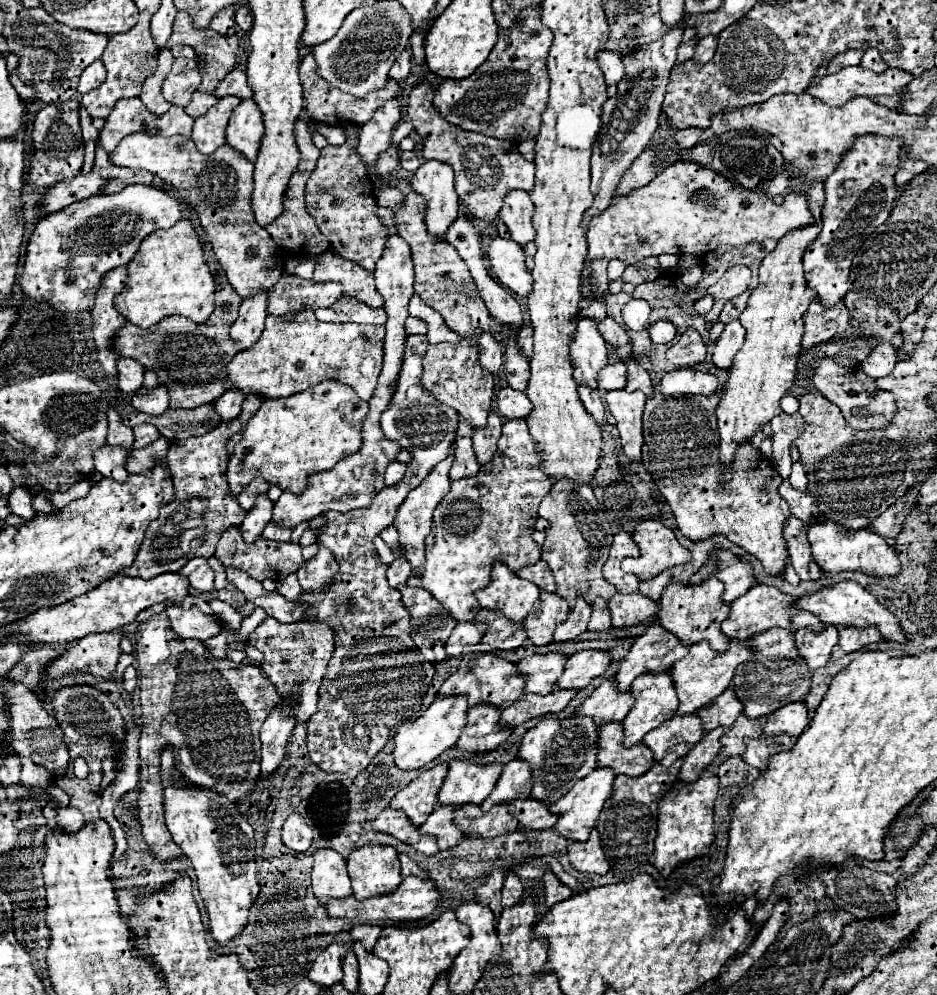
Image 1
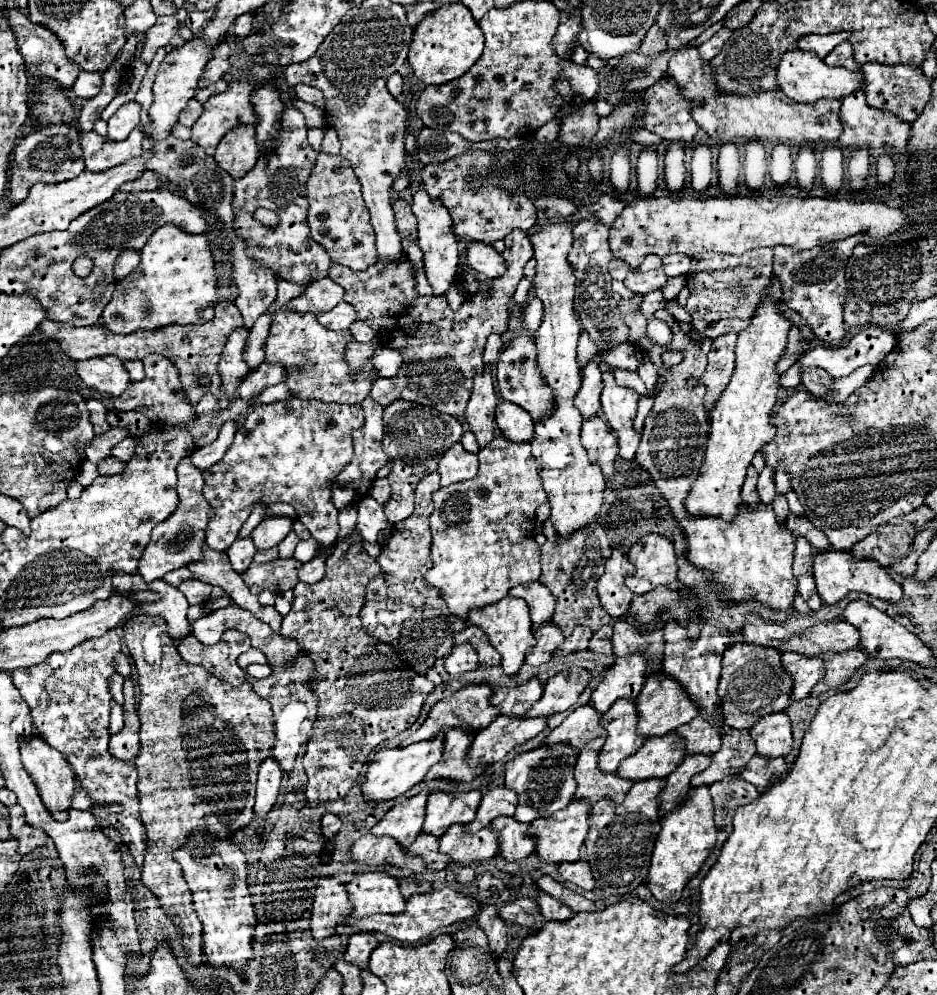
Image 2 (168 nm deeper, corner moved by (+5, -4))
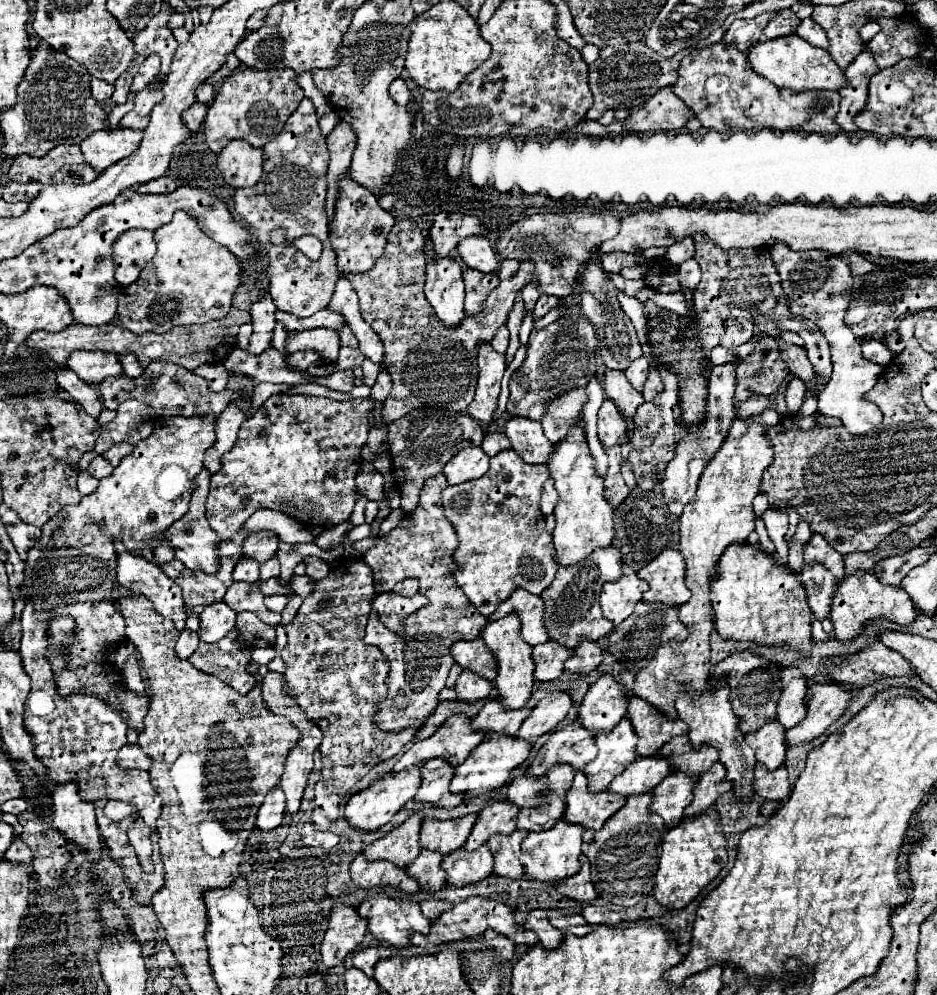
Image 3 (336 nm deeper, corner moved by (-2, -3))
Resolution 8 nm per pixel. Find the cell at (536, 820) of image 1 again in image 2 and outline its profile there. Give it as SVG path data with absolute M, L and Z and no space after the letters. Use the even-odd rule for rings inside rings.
M498 816L490 826L498 832L500 856L508 860L522 860L536 848L532 836L526 834L530 824L520 824L514 816Z

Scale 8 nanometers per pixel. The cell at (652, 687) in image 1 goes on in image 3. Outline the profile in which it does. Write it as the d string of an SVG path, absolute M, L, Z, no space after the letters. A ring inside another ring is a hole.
M623 719L613 731L595 733L595 743L599 747L599 755L581 771L587 775L589 791L597 795L609 787L613 777L617 777L631 761L637 759L637 735L631 721Z

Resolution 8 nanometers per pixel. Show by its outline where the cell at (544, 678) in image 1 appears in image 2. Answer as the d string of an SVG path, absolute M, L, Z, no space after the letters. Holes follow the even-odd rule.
M530 678L526 684L516 688L496 688L492 694L492 704L496 704L506 716L524 716L540 696L542 682L538 678Z

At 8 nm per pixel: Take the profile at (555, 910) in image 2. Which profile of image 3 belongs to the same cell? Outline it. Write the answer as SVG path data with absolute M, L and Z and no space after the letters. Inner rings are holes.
M549 909L547 917L551 921L551 925L563 933L573 933L573 935L587 935L591 931L591 925L579 917L579 915L563 915L563 911L559 909Z

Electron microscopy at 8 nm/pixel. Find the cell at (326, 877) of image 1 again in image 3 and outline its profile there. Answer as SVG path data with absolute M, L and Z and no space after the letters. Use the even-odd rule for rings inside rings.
M337 901L321 943L321 957L325 967L341 965L361 945L365 933L365 919L353 907L345 907Z

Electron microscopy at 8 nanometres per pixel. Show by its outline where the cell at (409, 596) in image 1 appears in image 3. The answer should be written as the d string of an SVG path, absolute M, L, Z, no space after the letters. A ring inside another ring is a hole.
M437 473L427 479L425 487L421 489L417 509L405 515L391 533L379 537L363 557L363 561L373 569L377 593L391 591L395 583L403 581L405 577L417 577L419 591L431 601L427 607L405 619L405 635L395 635L381 625L375 613L369 615L365 643L379 647L389 661L389 675L385 681L387 697L377 705L375 725L381 731L389 733L399 733L403 729L425 725L425 721L435 713L435 707L439 705L439 693L441 689L445 689L445 679L449 675L451 665L455 663L449 653L451 645L461 639L477 639L487 625L487 617L479 615L479 611L457 587L453 577L453 571L459 569L453 559L459 539L455 535L455 529L443 515L441 491L445 487L447 479L443 473Z

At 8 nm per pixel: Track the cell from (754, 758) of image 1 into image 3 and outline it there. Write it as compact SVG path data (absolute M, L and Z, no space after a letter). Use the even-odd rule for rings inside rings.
M761 763L755 767L755 793L769 801L783 801L789 797L787 769L779 767L775 771L767 771Z

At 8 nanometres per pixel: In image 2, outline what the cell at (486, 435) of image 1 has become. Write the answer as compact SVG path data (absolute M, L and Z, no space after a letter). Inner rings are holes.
M486 366L484 374L476 376L472 396L466 406L466 422L470 430L476 434L478 446L484 448L496 434L496 420L494 420L494 408L498 404L494 382L490 376L490 370Z

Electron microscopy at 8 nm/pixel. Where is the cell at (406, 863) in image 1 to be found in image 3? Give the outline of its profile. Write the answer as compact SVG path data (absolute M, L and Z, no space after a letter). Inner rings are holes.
M421 901L421 911L423 915L429 919L429 921L435 921L443 911L449 911L453 905L451 903L445 903L445 901Z

